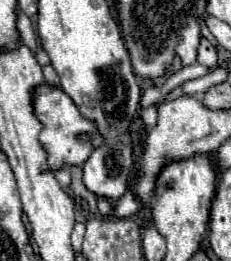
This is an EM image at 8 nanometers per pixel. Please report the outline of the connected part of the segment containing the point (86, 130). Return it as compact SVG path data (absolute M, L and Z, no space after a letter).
M48 83L34 87L32 107L34 107L38 121L44 125L44 129L40 131L40 145L48 153L48 169L58 171L62 167L82 165L88 159L88 155L92 153L92 147L100 145L100 133L96 131L96 125L88 123L80 115L78 107L72 103L72 99L60 87L54 87Z

